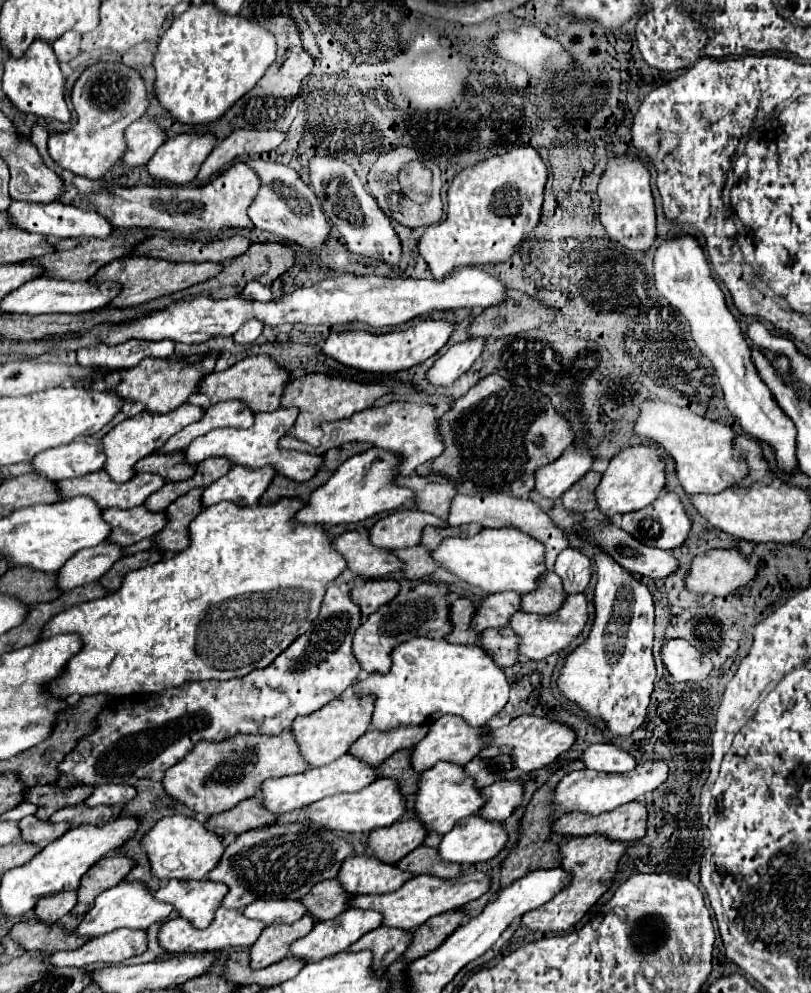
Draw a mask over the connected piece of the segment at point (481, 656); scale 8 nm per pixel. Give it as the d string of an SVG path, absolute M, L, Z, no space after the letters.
M412 638L398 644L392 654L392 668L386 674L374 672L354 684L356 696L374 696L372 726L376 730L392 730L400 726L432 724L436 718L454 714L470 726L486 726L508 702L508 682L496 662L474 646L450 644L446 640Z

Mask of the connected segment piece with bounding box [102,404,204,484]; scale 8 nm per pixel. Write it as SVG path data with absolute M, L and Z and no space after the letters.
M182 404L178 406L176 410L168 412L168 414L150 414L150 412L142 412L142 414L136 414L136 418L126 418L122 420L120 424L116 424L104 438L102 438L102 450L106 454L106 462L104 462L104 472L114 480L114 482L128 482L132 476L134 476L134 470L132 466L156 452L170 436L174 436L178 430L186 428L188 424L200 420L204 414L204 410L200 406L192 406L192 404Z

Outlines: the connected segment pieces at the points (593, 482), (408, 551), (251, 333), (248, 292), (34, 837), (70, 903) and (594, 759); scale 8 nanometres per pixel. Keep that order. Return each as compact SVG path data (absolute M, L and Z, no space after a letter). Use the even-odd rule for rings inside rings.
M590 470L584 478L580 478L572 488L568 488L560 498L566 510L578 512L578 514L586 514L592 512L596 508L596 500L594 500L594 488L600 484L602 474Z
M424 546L402 548L402 550L396 550L394 554L404 562L402 572L408 580L420 580L438 568L438 564L430 558L430 550L426 550Z
M248 320L248 322L234 334L234 342L236 342L236 344L252 344L252 342L260 336L262 328L264 328L264 326L262 326L260 322Z
M248 282L248 286L242 290L242 296L252 298L252 300L262 300L262 302L272 300L270 286L262 286L260 282Z
M26 816L18 822L20 832L22 832L22 840L28 844L38 844L38 846L46 846L54 840L58 840L68 828L68 822L60 822L60 824L52 824L52 822L42 822L34 816Z
M60 892L54 896L44 896L34 908L34 916L40 918L40 922L58 922L62 916L66 916L76 904L76 892Z
M592 744L582 752L582 762L586 768L600 770L600 772L630 772L634 770L634 758L612 746L612 744Z

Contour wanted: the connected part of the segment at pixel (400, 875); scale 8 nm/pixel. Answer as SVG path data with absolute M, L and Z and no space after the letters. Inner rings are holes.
M370 854L348 856L336 880L348 894L388 894L398 890L412 874L398 870L394 864L384 864Z

